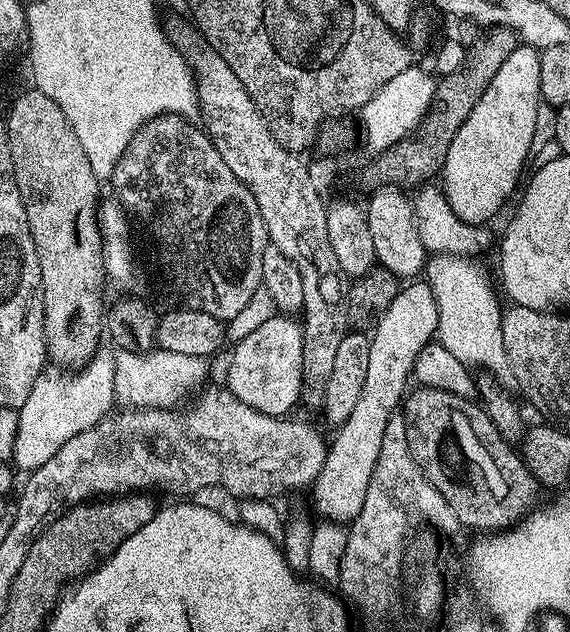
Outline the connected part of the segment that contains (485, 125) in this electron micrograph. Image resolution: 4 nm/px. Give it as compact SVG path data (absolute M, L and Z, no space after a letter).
M518 45L506 57L502 69L494 73L494 81L482 93L478 105L474 105L470 117L454 133L450 153L446 153L442 190L450 201L450 209L462 221L487 224L503 209L524 171L524 163L526 167L533 154L540 107L540 51Z

